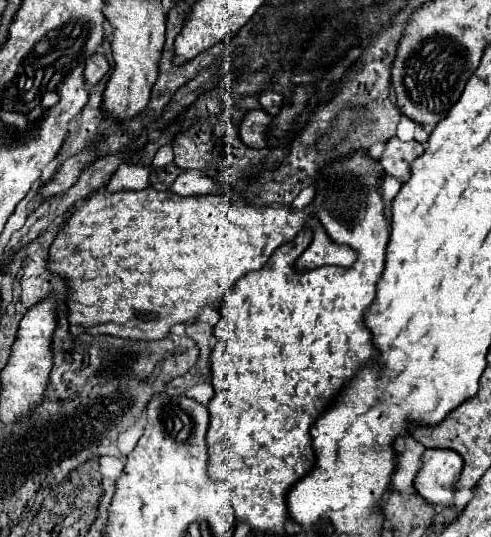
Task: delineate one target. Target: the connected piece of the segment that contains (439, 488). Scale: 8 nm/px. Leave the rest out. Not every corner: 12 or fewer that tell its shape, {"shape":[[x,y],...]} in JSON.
{"shape":[[426,449],[414,489],[454,503],[464,469],[452,449]]}

